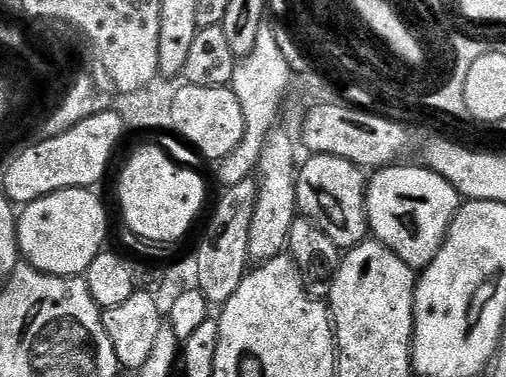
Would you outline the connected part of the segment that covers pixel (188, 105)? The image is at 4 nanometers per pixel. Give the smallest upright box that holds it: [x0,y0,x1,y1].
[170,84,244,162]

